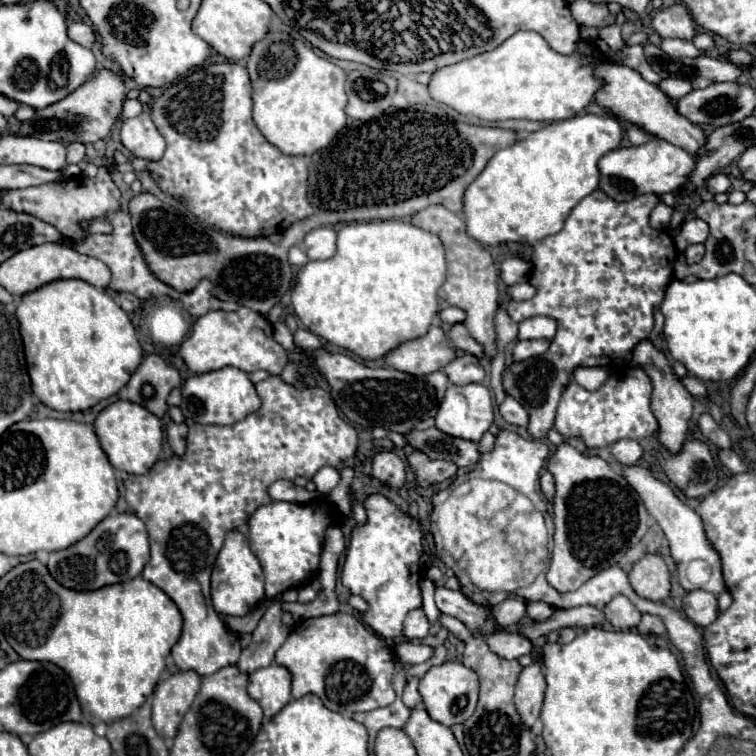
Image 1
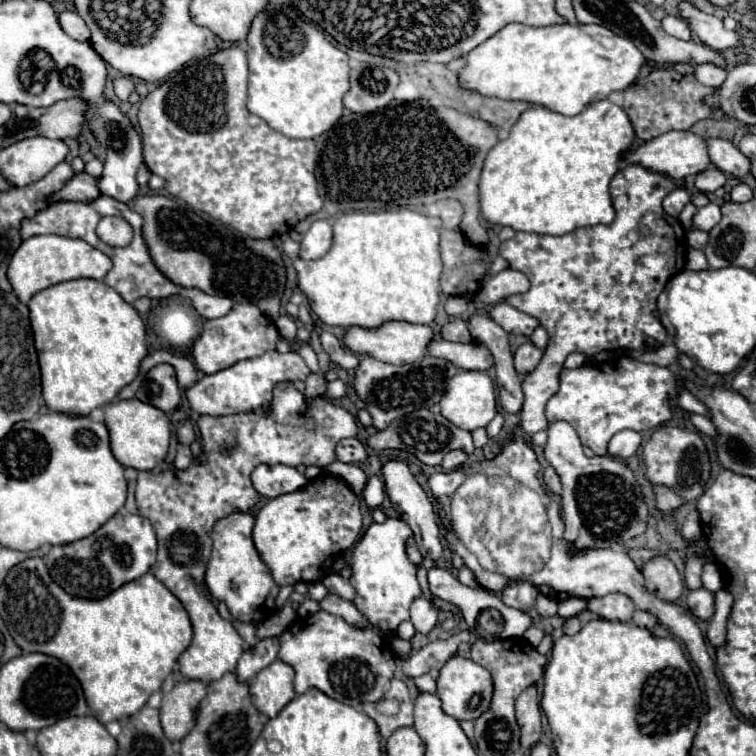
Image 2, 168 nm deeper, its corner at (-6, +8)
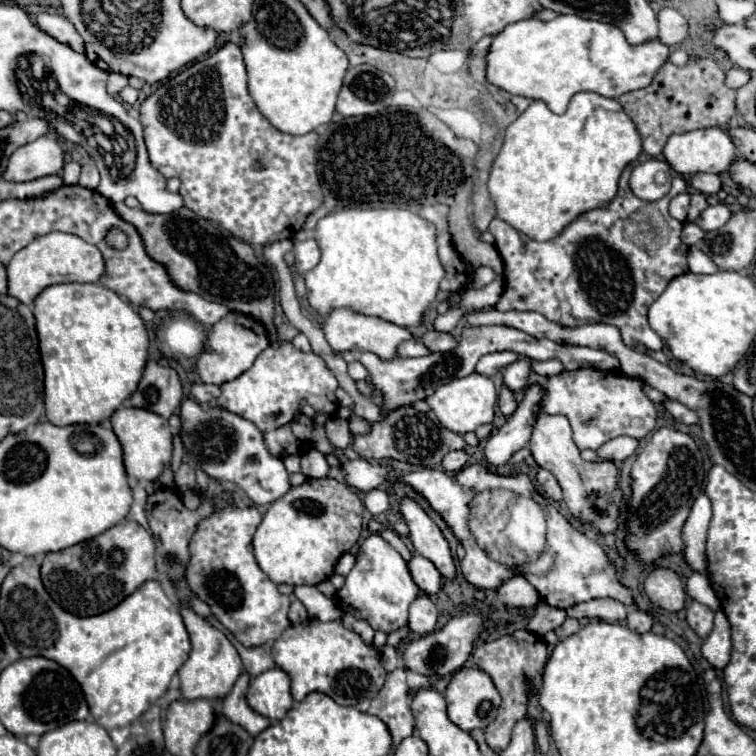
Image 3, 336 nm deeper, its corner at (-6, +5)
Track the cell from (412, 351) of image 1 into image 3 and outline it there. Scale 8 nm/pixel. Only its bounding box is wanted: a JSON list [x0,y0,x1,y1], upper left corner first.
[322,309,412,359]

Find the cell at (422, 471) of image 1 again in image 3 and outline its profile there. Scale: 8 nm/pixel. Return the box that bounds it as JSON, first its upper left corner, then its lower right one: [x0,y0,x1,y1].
[442,451,468,473]

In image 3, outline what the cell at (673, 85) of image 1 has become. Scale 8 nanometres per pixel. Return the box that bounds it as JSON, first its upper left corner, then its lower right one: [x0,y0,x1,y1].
[726,67,752,89]

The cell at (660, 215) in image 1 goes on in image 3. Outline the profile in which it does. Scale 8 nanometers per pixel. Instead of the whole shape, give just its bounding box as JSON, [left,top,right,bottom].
[670,193,690,223]

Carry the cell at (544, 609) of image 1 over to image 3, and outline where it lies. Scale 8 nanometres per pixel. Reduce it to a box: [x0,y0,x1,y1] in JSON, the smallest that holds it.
[526,603,566,637]

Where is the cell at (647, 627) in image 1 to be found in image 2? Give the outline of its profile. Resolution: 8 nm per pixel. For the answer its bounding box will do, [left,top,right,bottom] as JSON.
[632,610,658,630]

